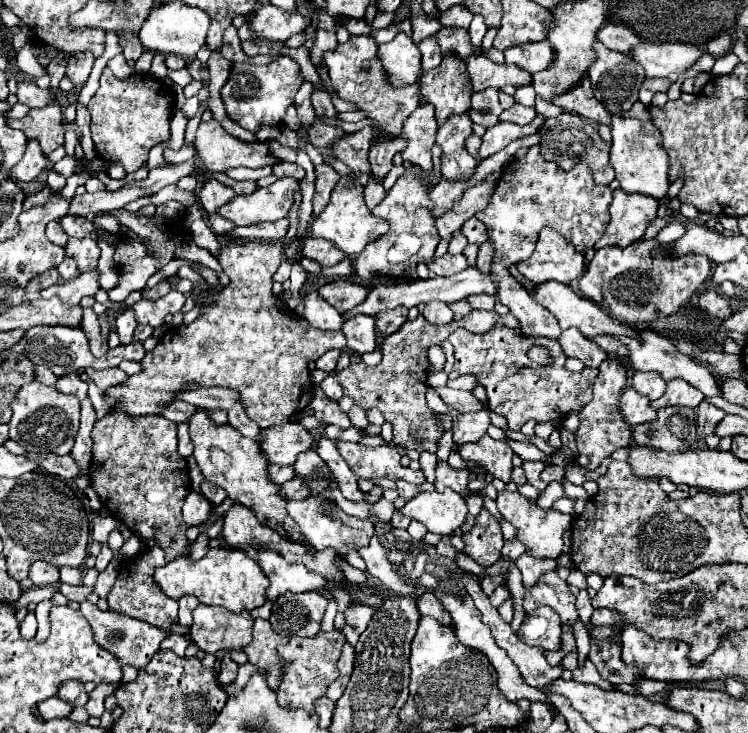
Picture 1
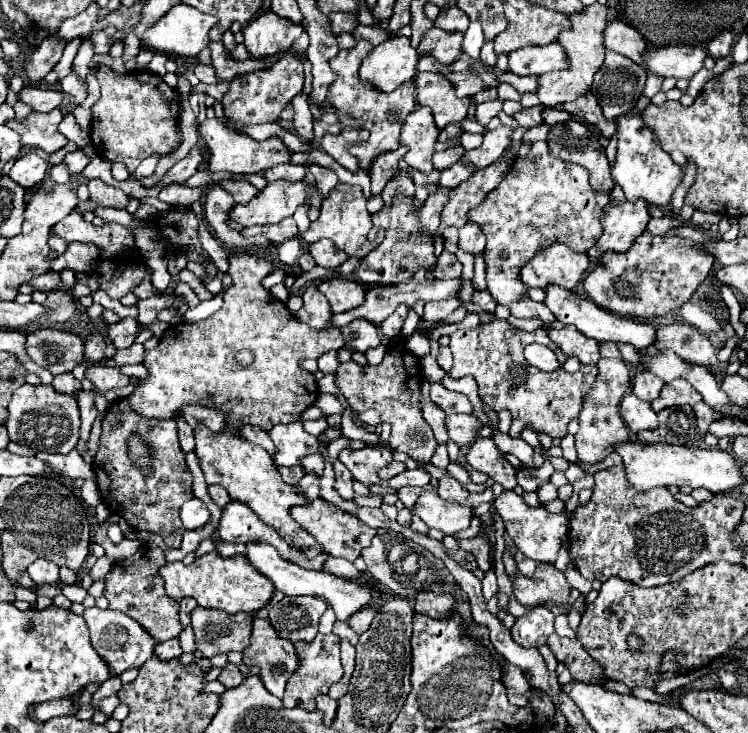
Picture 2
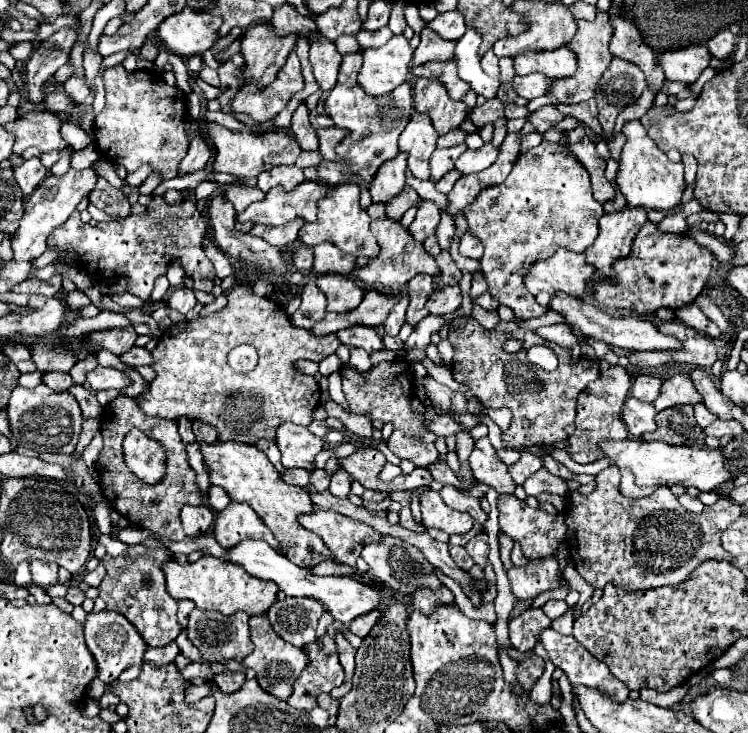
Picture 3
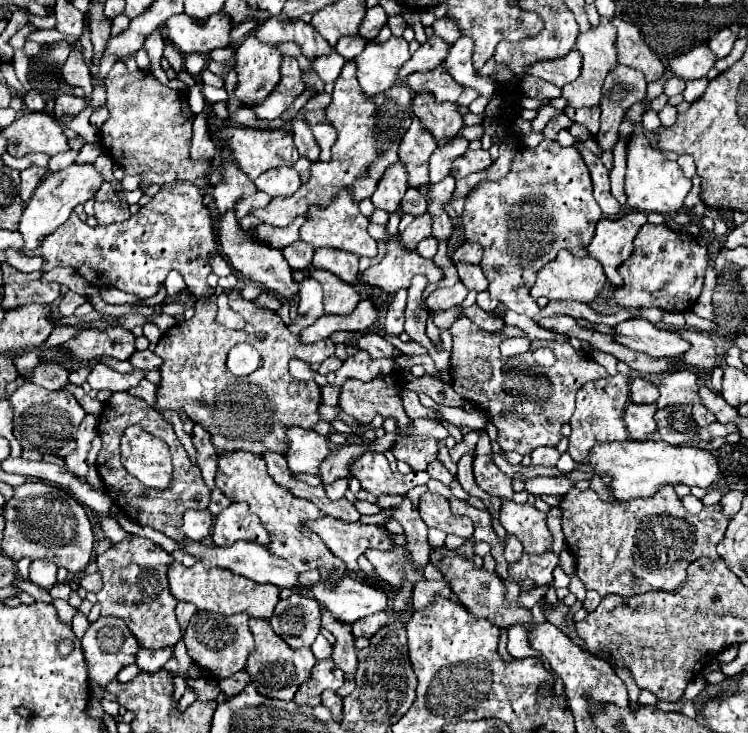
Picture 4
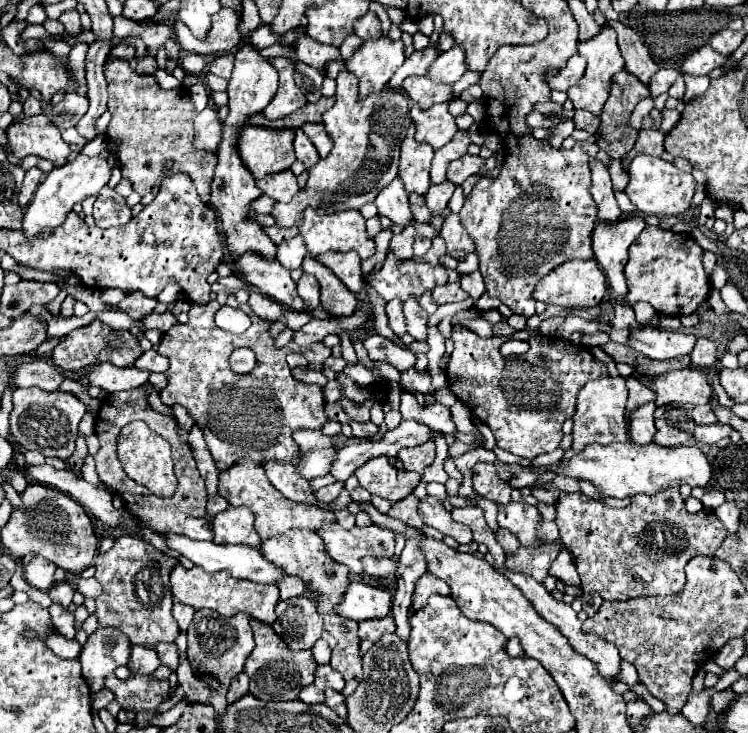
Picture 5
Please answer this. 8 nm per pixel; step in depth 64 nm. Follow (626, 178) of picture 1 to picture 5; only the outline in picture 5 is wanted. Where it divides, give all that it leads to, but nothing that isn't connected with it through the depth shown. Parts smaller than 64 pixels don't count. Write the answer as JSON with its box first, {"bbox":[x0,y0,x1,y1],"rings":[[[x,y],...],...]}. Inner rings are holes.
{"bbox":[626,154,696,218],"rings":[[[636,154],[630,162],[628,176],[630,176],[630,180],[626,186],[626,194],[628,194],[630,202],[638,208],[638,212],[654,214],[654,216],[662,218],[662,216],[678,216],[690,208],[690,200],[692,200],[696,182],[694,182],[692,174],[680,172],[674,166],[674,162],[668,162],[660,156]]]}

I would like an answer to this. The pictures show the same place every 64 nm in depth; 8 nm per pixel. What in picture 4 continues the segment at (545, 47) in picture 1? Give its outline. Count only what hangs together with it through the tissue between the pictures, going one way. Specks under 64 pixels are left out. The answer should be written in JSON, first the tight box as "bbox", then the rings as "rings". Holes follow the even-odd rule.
{"bbox":[528,50,582,88],"rings":[[[572,50],[568,52],[568,56],[560,56],[560,60],[540,60],[540,64],[532,64],[528,72],[562,88],[564,84],[578,78],[580,66],[582,66],[582,56],[578,50]]]}

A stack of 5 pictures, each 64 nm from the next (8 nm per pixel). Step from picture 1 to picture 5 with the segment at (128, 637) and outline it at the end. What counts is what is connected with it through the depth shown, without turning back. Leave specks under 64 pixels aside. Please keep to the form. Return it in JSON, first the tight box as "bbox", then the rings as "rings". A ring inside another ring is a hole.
{"bbox":[80,626,132,692],"rings":[[[98,626],[96,632],[88,636],[80,652],[80,664],[82,676],[86,678],[92,692],[104,688],[104,680],[110,672],[114,672],[118,666],[128,664],[130,648],[132,642],[118,628]]]}

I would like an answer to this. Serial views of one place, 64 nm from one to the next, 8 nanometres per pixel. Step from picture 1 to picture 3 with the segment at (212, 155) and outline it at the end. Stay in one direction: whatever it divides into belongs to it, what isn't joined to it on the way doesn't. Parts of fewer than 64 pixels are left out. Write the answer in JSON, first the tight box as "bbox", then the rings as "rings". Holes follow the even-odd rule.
{"bbox":[206,122,302,178],"rings":[[[206,122],[206,134],[216,150],[212,168],[216,172],[230,172],[238,178],[242,176],[258,176],[260,172],[280,166],[280,164],[294,164],[298,154],[302,152],[296,140],[284,132],[266,132],[262,136],[254,136],[252,132],[232,132],[216,122]]]}

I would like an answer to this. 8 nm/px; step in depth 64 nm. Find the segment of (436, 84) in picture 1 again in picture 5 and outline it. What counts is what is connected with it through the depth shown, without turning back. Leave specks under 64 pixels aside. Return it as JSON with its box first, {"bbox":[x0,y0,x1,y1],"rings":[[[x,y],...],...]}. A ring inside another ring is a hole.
{"bbox":[410,102,458,150],"rings":[[[448,102],[434,104],[428,110],[412,106],[410,116],[416,124],[416,140],[430,144],[434,150],[448,144],[458,132],[456,118],[448,112]]]}

